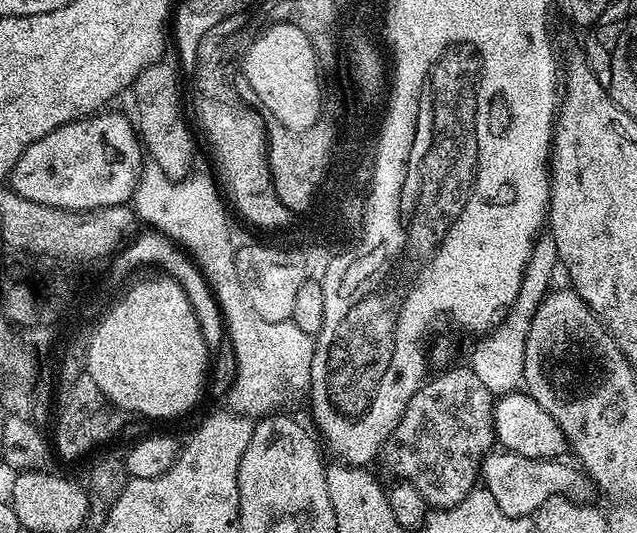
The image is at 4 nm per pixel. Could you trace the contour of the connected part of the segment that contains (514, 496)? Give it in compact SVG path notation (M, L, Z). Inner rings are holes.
M491 451L482 462L481 480L487 493L491 493L500 503L500 511L510 517L529 517L537 514L538 509L553 497L573 497L583 503L589 502L594 493L594 481L586 473L573 469L562 459L552 461L530 461L515 453Z

